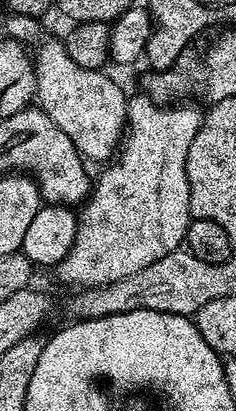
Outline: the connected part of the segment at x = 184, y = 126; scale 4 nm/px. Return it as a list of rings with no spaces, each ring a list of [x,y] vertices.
[[[139,93],[138,96],[129,100],[127,109],[126,125],[124,138],[120,143],[120,150],[116,158],[107,166],[107,171],[103,173],[92,187],[92,194],[88,202],[81,208],[80,218],[78,219],[78,230],[74,232],[74,244],[70,246],[70,252],[56,264],[58,279],[62,283],[67,283],[73,289],[85,289],[87,287],[105,287],[107,283],[115,283],[124,277],[132,277],[132,273],[140,273],[152,261],[160,261],[160,257],[168,257],[168,253],[179,250],[183,246],[186,237],[186,223],[190,214],[190,186],[188,185],[188,175],[186,173],[186,162],[188,161],[188,149],[192,149],[192,141],[202,124],[203,112],[197,111],[194,107],[182,107],[186,105],[159,105],[145,94]]]

